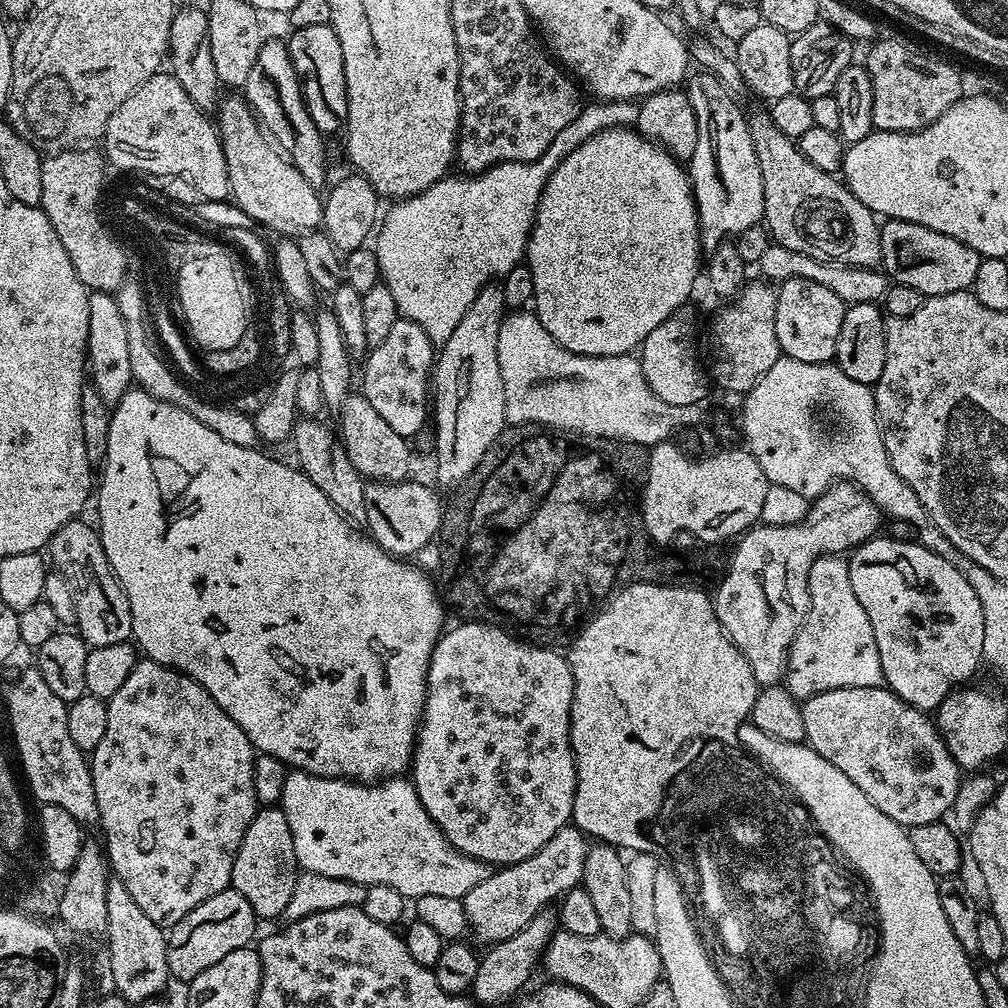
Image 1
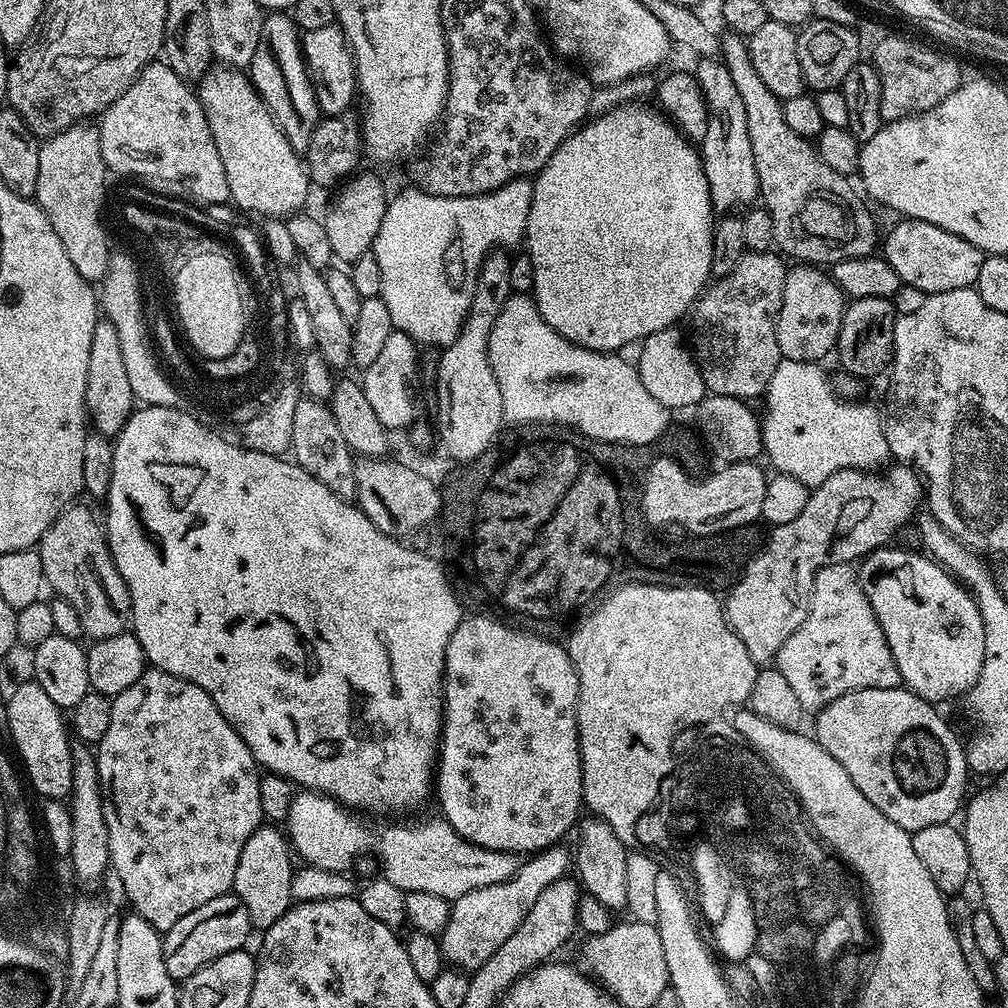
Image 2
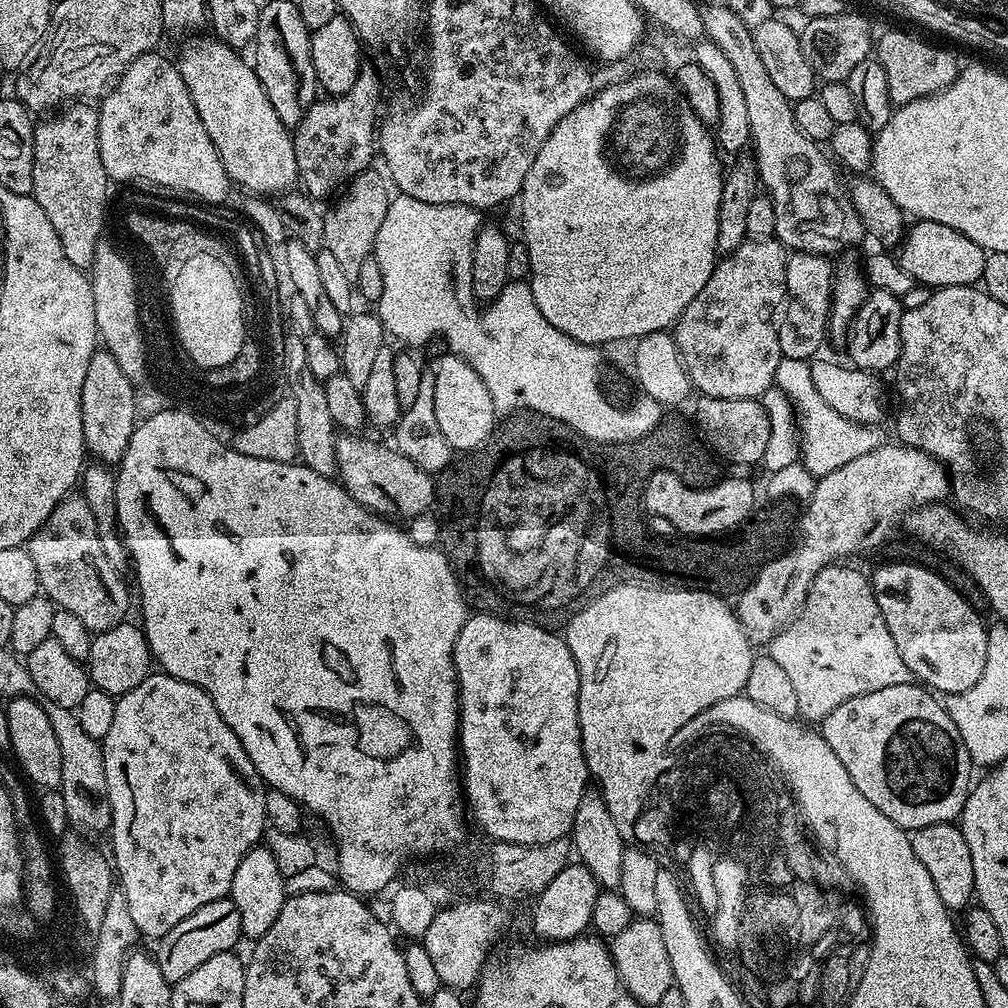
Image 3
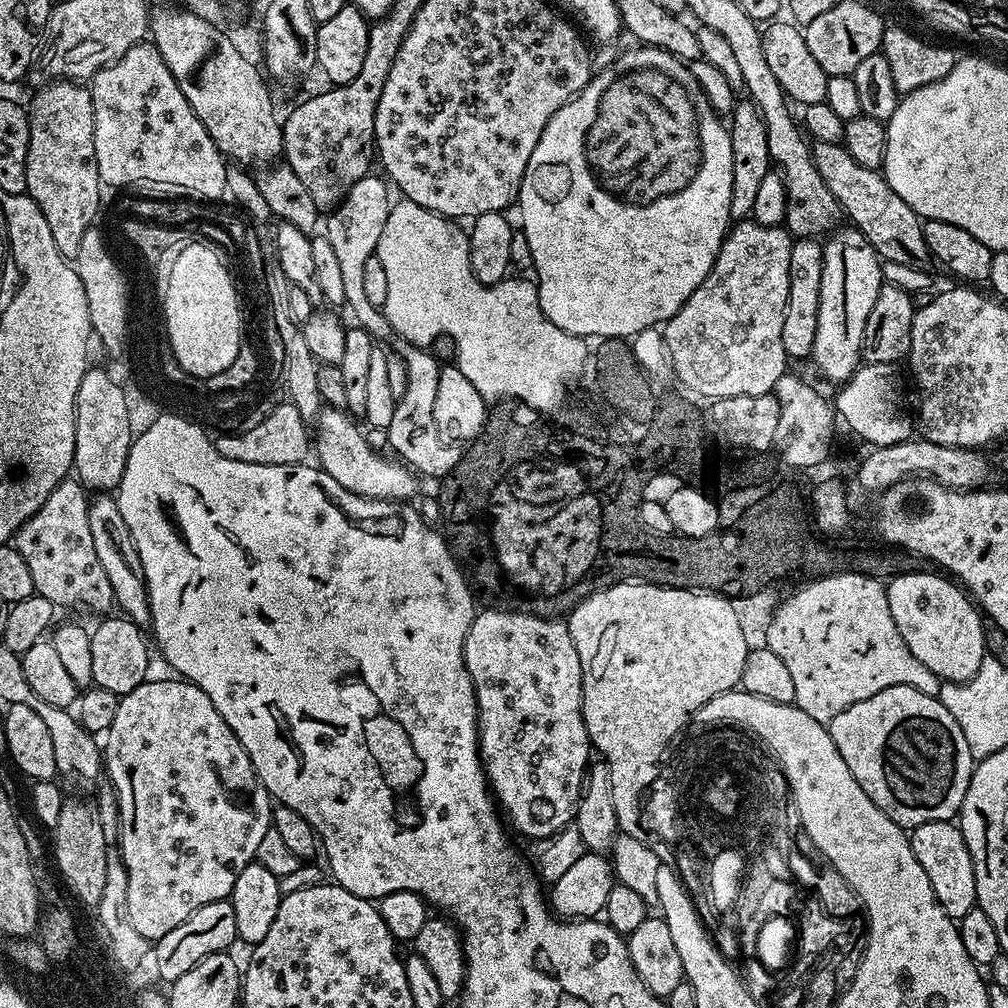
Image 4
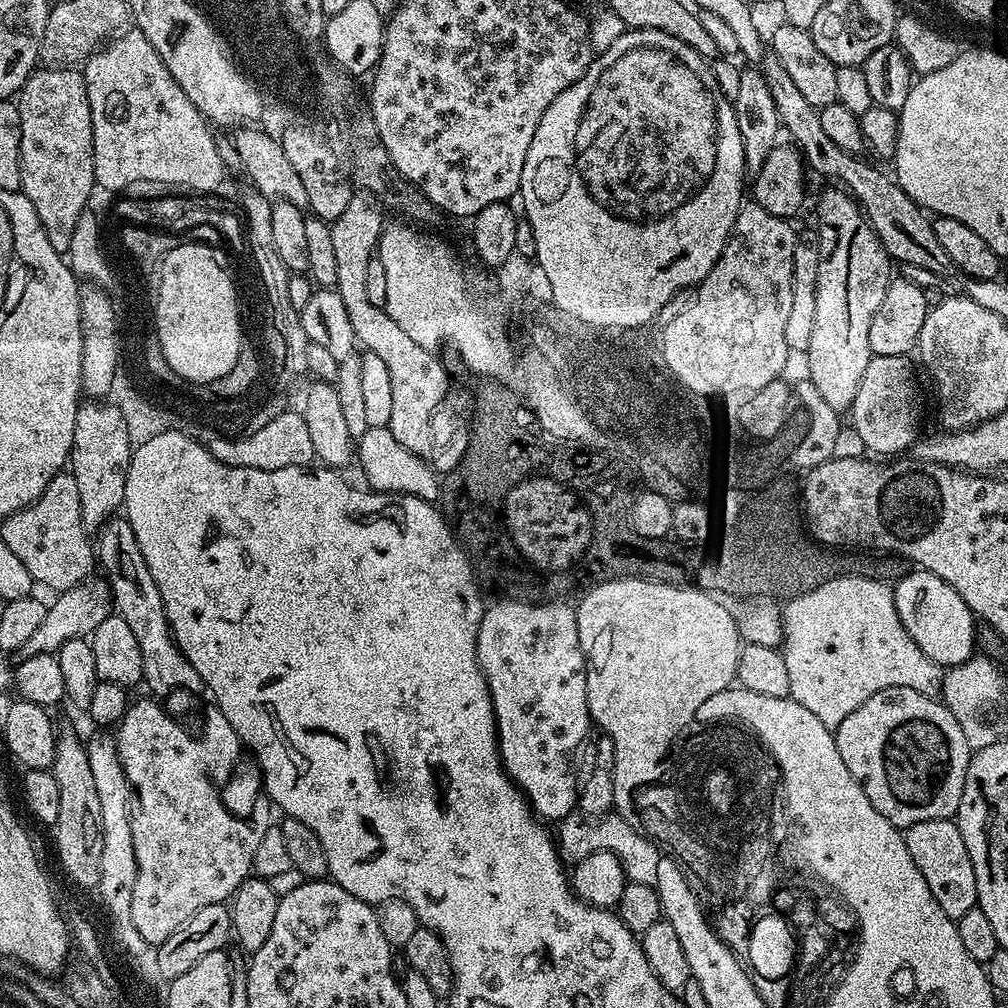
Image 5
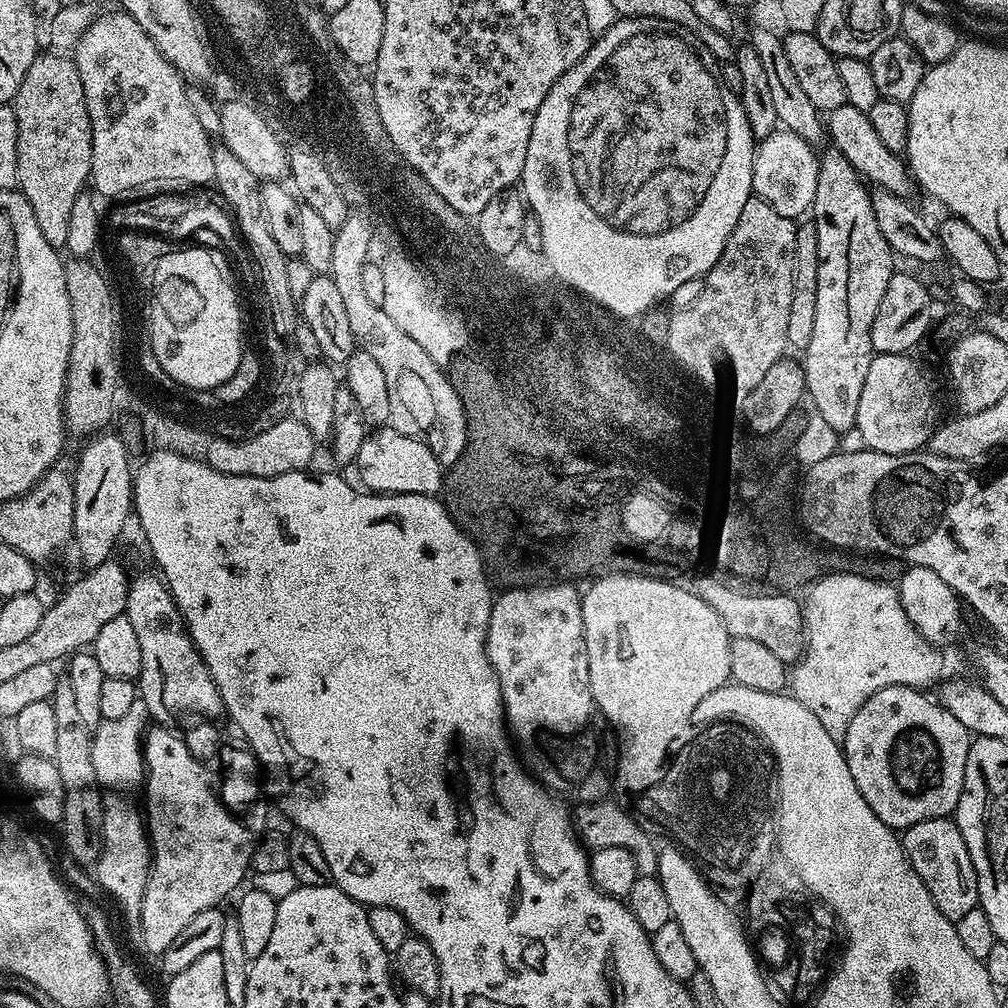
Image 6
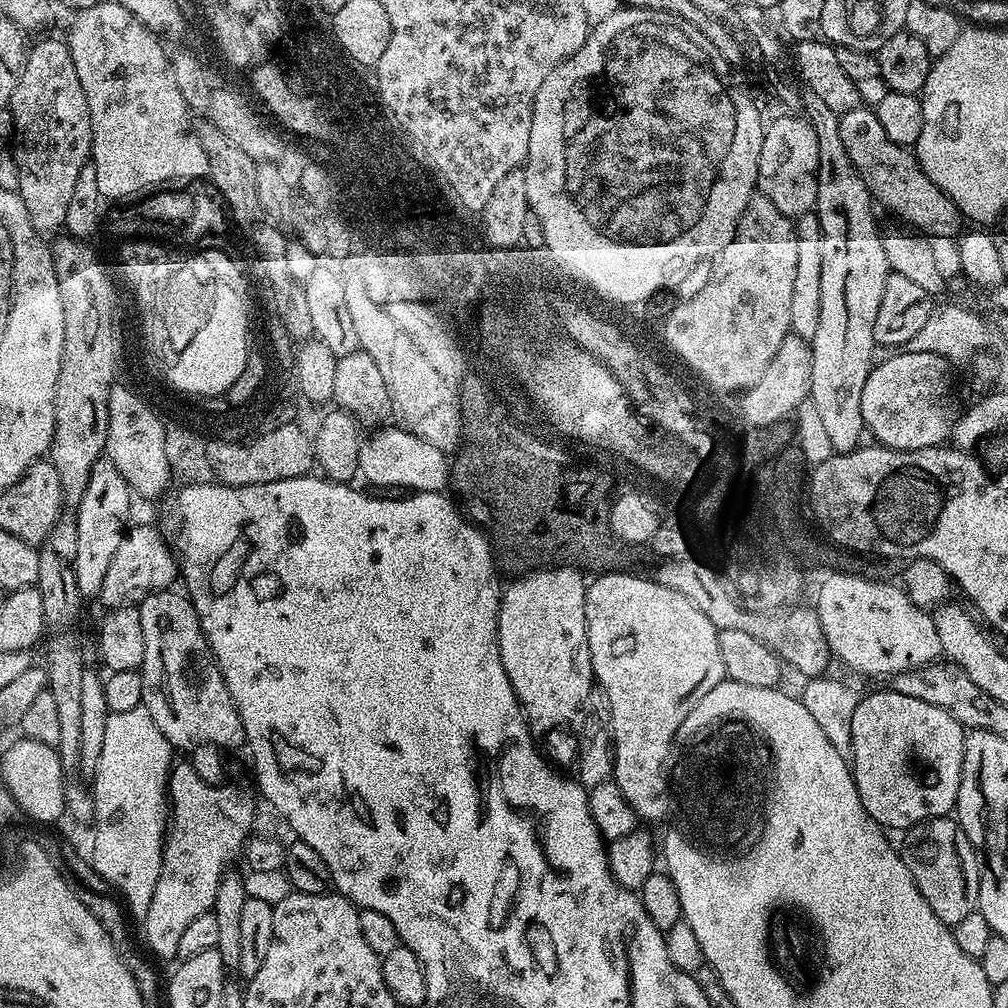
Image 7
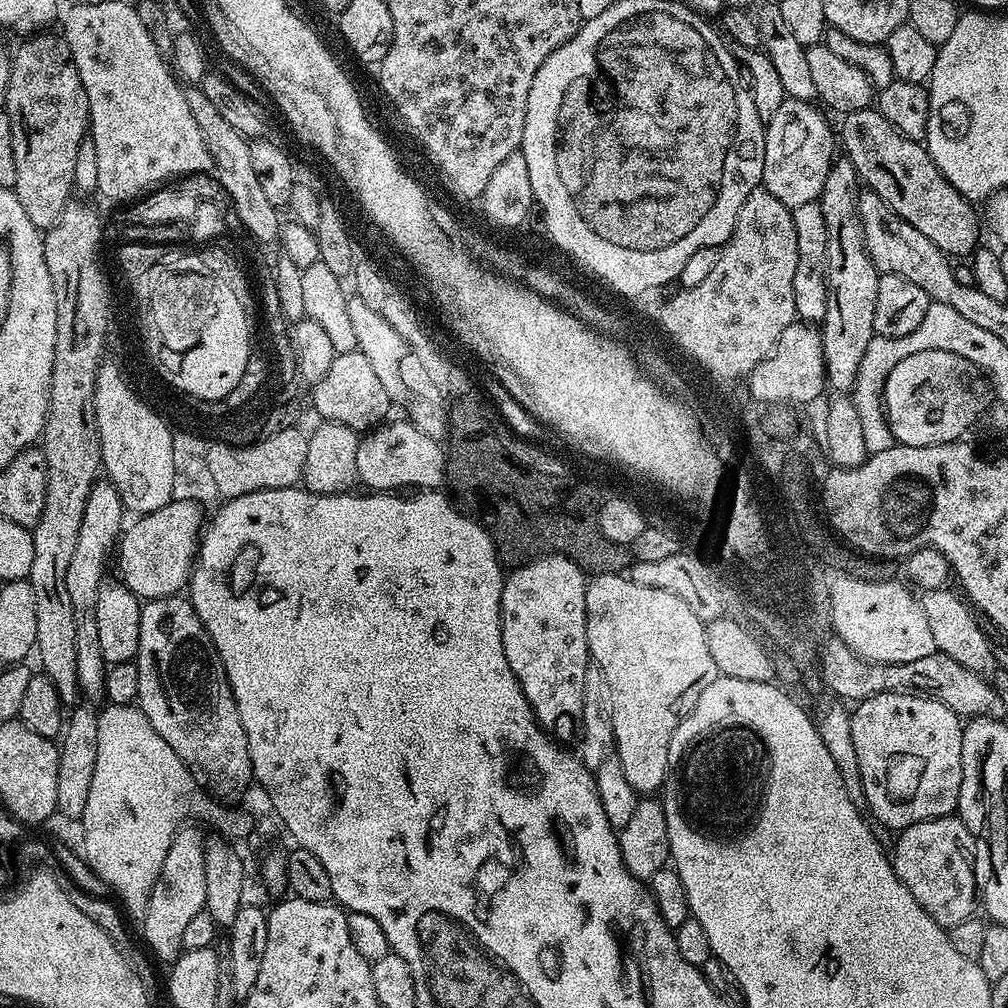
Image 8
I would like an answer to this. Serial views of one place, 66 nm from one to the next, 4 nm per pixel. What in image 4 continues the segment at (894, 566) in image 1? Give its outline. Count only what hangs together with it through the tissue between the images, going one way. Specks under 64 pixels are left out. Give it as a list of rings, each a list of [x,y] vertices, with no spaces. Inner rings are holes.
[[[924,571],[907,572],[887,581],[894,626],[898,626],[898,634],[902,634],[902,642],[906,642],[910,654],[914,654],[926,670],[940,677],[941,681],[963,684],[976,673],[986,655],[981,613],[951,579],[935,571]]]

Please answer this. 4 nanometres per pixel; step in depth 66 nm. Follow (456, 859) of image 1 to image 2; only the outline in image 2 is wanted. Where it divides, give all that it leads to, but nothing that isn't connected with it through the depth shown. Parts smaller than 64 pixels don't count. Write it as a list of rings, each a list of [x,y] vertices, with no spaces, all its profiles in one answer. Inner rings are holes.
[[[300,790],[293,795],[286,821],[286,836],[295,855],[305,865],[347,873],[356,856],[364,856],[376,844],[382,876],[405,894],[425,892],[438,894],[449,902],[470,894],[482,886],[504,884],[516,873],[515,852],[486,850],[463,840],[443,818],[412,820],[409,824],[388,824],[377,834],[363,815],[326,796],[322,792]]]

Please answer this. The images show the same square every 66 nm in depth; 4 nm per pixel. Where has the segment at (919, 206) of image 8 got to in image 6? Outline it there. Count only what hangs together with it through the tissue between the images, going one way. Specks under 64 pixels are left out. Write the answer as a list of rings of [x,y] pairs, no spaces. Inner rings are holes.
[[[848,103],[838,106],[838,110],[827,113],[826,136],[831,147],[837,148],[865,181],[871,182],[876,188],[884,188],[896,196],[911,197],[914,181],[911,172],[908,171],[907,163],[897,153],[886,150],[886,146],[882,146],[874,126],[870,126],[870,118],[866,112]]]

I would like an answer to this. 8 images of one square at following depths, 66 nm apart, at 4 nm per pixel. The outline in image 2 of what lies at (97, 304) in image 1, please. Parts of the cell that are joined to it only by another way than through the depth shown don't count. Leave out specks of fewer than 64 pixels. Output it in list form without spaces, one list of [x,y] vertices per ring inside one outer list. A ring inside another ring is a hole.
[[[105,318],[97,319],[94,338],[90,341],[90,362],[86,366],[84,406],[91,427],[109,438],[119,434],[134,411],[134,397],[122,358],[122,341],[118,336],[118,330]]]

